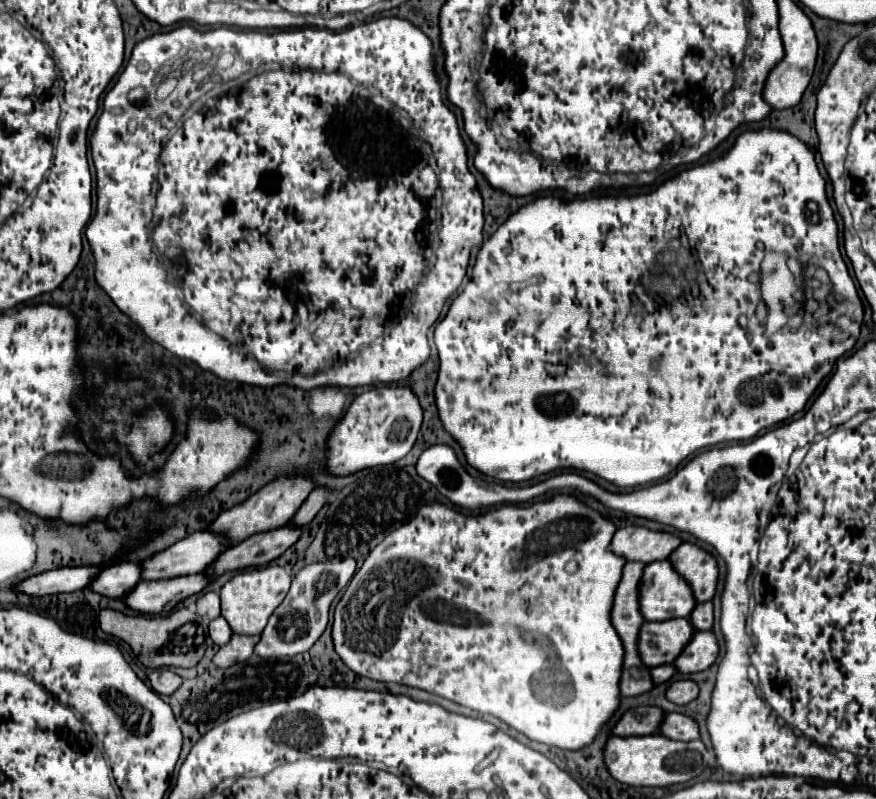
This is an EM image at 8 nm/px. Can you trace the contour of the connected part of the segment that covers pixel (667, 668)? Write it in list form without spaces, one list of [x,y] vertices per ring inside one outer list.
[[[660,665],[660,667],[652,667],[652,681],[654,683],[664,683],[668,679],[672,679],[676,673],[676,669],[672,665]]]

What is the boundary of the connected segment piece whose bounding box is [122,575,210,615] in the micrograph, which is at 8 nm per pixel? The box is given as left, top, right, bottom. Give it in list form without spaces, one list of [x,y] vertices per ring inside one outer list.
[[[186,575],[178,579],[160,579],[160,581],[140,581],[122,601],[140,613],[162,613],[170,611],[174,605],[186,597],[200,593],[210,581],[204,575]]]

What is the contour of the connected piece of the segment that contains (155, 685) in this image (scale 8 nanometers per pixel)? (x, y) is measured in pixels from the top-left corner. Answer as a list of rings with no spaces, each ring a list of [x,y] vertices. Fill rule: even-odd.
[[[158,669],[158,671],[152,671],[150,673],[150,683],[152,683],[152,689],[160,695],[172,695],[180,685],[182,685],[182,679],[172,673],[170,669]]]

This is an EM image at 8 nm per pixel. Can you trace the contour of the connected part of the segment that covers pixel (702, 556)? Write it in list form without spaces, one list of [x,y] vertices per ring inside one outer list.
[[[682,543],[678,549],[672,551],[668,561],[676,569],[676,573],[684,577],[686,583],[690,583],[696,603],[704,603],[714,597],[718,567],[712,555],[692,543]]]

